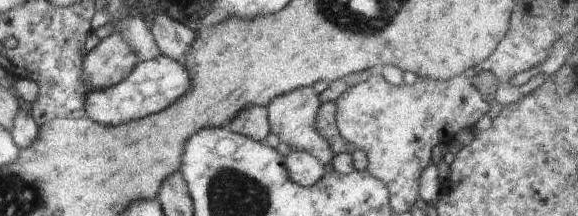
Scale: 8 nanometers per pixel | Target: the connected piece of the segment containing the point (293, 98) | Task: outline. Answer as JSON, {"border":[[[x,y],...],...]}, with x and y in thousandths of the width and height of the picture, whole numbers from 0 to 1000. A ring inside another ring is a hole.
{"border":[[[540,398],[522,403],[471,458],[458,505],[467,611],[479,625],[486,662],[535,704],[557,769],[564,769],[576,745],[580,713],[545,597],[548,519],[555,486],[550,444]]]}

